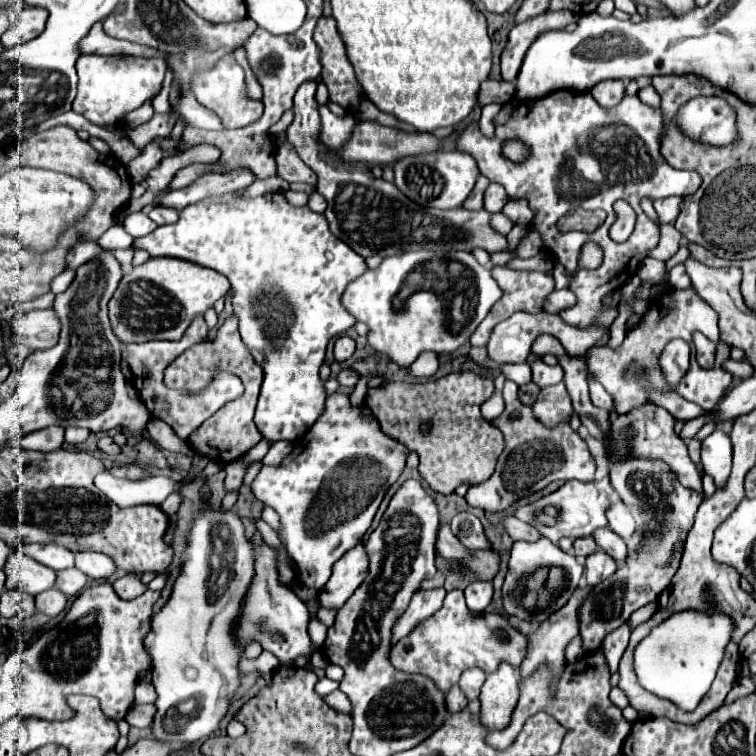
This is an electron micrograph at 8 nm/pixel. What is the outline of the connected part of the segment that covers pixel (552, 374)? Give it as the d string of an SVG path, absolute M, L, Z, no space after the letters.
M542 359L530 364L532 370L532 381L542 389L563 380L564 371L559 364L549 366Z

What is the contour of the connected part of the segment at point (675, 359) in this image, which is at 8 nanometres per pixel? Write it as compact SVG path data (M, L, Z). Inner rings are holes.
M674 339L666 345L666 349L660 355L660 367L670 381L670 385L676 385L682 375L688 371L690 361L690 347L682 339Z

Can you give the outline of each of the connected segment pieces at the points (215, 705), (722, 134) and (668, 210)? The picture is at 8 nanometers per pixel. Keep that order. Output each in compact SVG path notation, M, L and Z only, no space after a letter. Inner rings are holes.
M212 507L200 511L192 525L188 541L190 543L182 553L182 575L174 583L170 601L158 615L154 615L152 631L146 637L146 649L154 657L152 683L158 693L158 713L154 717L152 731L156 739L164 741L198 741L202 737L210 737L226 715L230 699L240 685L236 667L240 647L230 629L234 627L234 619L238 619L240 615L244 593L254 577L252 545L244 537L244 525L240 517L232 511Z
M696 97L678 113L680 129L696 141L708 145L728 145L736 135L736 115L720 97Z
M666 197L662 201L660 199L654 201L658 221L660 223L674 223L674 219L678 217L678 211L680 211L680 201L682 201L682 197Z

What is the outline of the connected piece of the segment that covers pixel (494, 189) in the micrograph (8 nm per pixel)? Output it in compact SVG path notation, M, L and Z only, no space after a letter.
M490 183L488 189L484 191L484 209L488 213L498 213L498 211L502 211L502 207L506 203L508 203L508 197L506 197L504 187L498 183Z

